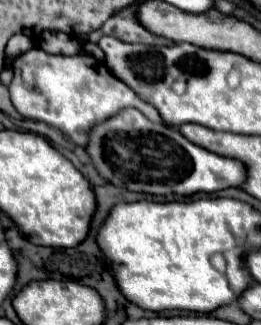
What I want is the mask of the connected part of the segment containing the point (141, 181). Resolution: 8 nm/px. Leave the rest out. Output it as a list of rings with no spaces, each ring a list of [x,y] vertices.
[[[122,109],[112,119],[96,123],[88,133],[86,153],[94,169],[110,185],[148,195],[194,195],[214,193],[226,187],[236,187],[244,181],[242,163],[220,157],[198,145],[192,145],[178,129],[162,123],[152,123],[138,109]]]

